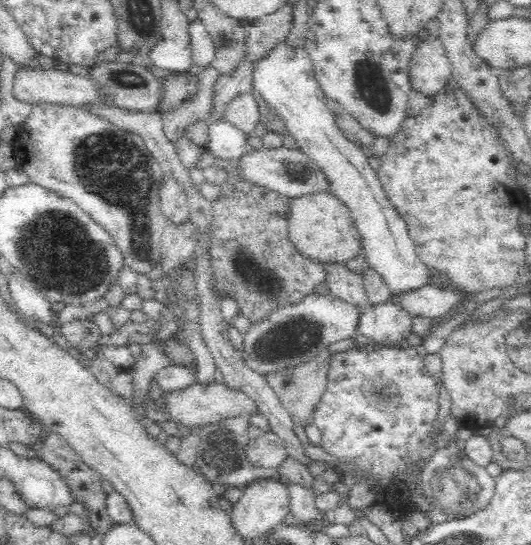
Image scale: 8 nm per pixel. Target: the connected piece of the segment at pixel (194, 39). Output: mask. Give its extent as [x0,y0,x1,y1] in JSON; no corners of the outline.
[187,18,214,71]

